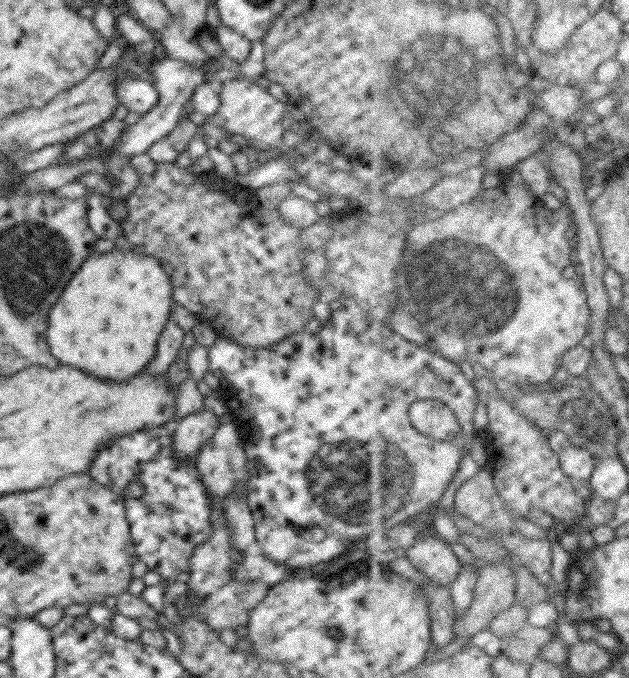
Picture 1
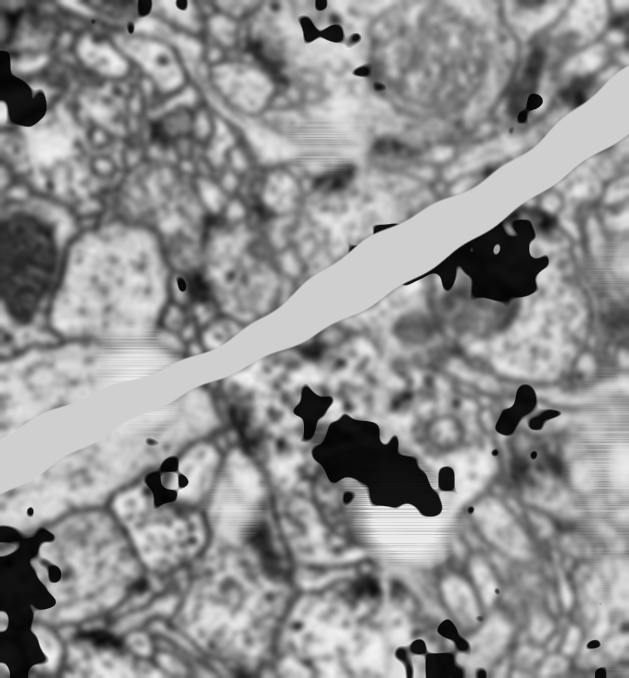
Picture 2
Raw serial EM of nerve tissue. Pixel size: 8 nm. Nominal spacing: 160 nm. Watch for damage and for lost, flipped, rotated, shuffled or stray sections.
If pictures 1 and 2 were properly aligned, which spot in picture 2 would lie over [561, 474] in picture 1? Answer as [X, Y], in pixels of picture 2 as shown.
[567, 484]

